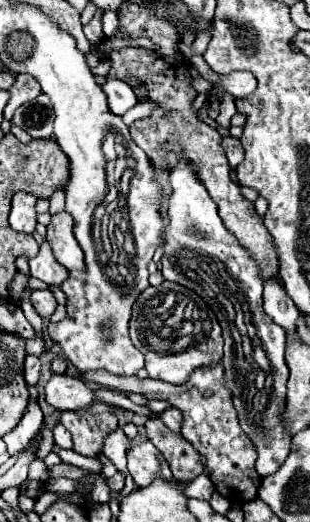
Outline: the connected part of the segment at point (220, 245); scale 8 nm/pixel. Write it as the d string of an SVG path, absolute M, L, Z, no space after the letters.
M181 155L179 163L171 169L169 183L173 187L173 193L169 197L169 225L165 229L161 271L167 281L181 283L183 287L189 287L191 291L201 295L201 299L205 299L205 303L217 315L225 339L223 365L225 365L227 387L233 393L233 403L235 409L239 411L241 429L249 435L249 439L253 439L257 447L259 457L255 469L261 477L267 477L285 463L291 447L291 437L285 435L281 425L281 415L285 411L285 397L287 397L287 381L289 381L289 367L285 367L285 331L265 315L261 307L263 281L259 279L259 269L255 261L251 259L249 251L239 245L235 235L229 233L221 223L221 217L217 215L217 203L213 203L205 185L197 177L193 163L185 159L185 155Z

